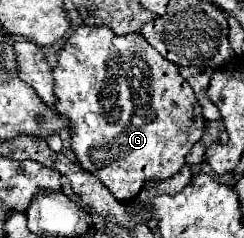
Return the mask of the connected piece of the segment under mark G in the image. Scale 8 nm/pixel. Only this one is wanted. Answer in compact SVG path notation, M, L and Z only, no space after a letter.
M80 25L64 43L64 49L58 55L58 65L54 67L54 95L56 95L56 113L68 119L68 129L70 129L70 149L74 151L78 163L92 175L96 175L104 185L114 195L116 200L120 202L129 202L137 194L140 189L148 183L148 181L164 181L168 177L172 177L174 173L178 173L184 167L184 157L186 153L192 149L192 145L196 141L200 141L206 121L202 117L202 109L192 93L192 87L188 85L188 81L184 81L184 77L178 73L178 67L160 57L160 53L156 53L156 49L140 35L140 33L128 33L128 35L114 35L108 27L88 27L88 25Z

